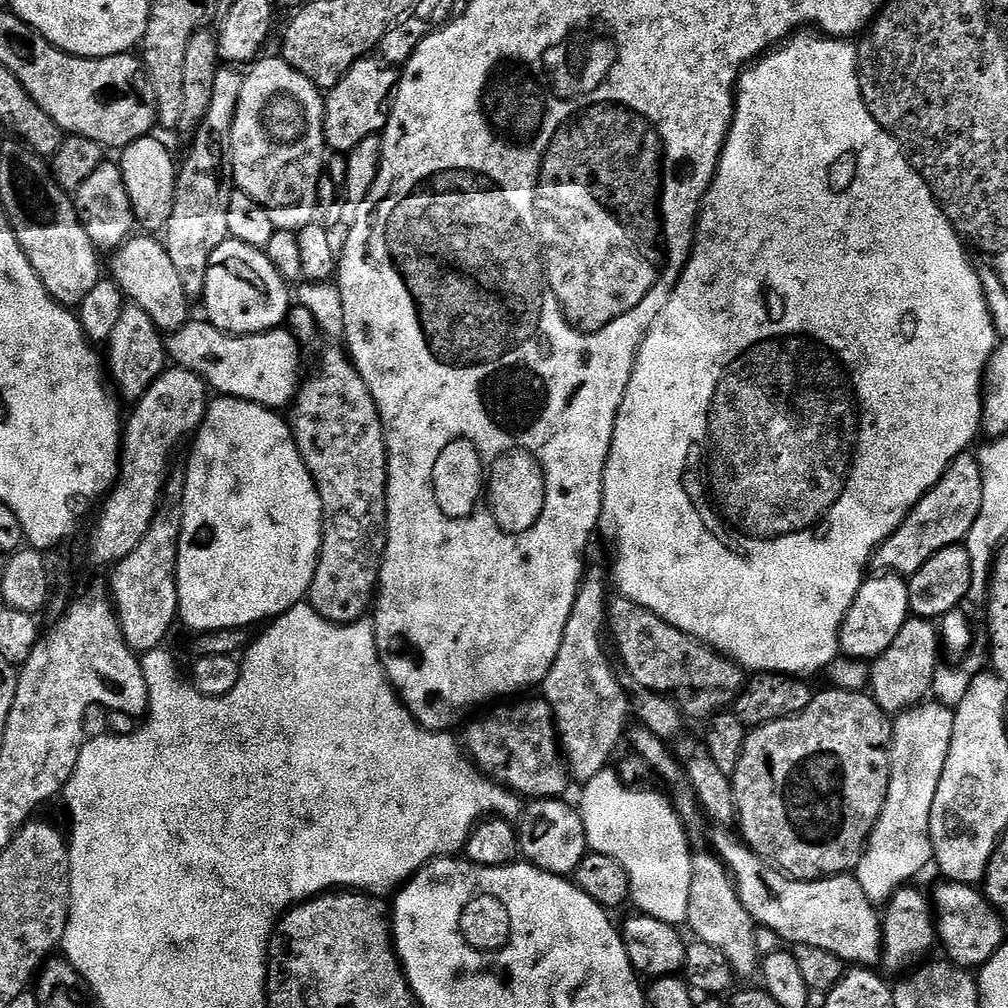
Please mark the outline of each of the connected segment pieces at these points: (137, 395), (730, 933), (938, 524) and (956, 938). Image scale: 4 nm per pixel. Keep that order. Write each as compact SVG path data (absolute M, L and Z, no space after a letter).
M129 303L122 310L122 315L114 326L114 334L110 334L108 339L106 351L107 375L114 388L116 383L115 391L125 401L128 399L130 402L137 402L142 399L146 390L150 390L152 383L163 374L166 367L165 337L150 318L150 314L146 314L146 310L134 303Z
M697 851L692 857L692 881L690 882L690 902L688 903L687 927L692 927L692 932L697 941L702 944L714 946L730 962L733 973L737 977L757 975L758 972L758 953L756 951L756 930L757 925L750 918L748 911L742 906L742 902L736 893L736 886L732 882L732 877L728 875L719 856L715 851Z
M965 454L954 458L940 481L913 506L912 513L900 523L898 530L894 530L884 544L877 546L871 567L880 574L911 578L930 562L930 558L934 558L934 554L938 554L938 550L965 543L982 510L982 502L982 474L977 457Z
M940 882L930 900L934 905L935 935L951 963L965 970L979 969L1006 943L1005 921L984 897L983 891L973 885Z

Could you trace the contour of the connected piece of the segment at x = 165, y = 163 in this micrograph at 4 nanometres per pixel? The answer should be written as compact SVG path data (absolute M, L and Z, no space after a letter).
M149 134L147 136L142 137L140 140L135 140L133 144L127 144L125 148L119 153L118 163L120 165L120 169L122 170L122 178L126 182L126 194L130 194L130 206L134 210L134 214L136 215L136 223L139 225L141 229L145 233L148 234L160 234L167 229L168 223L170 222L170 214L174 210L174 190L176 189L176 173L178 171L177 161L172 161L172 152L167 148L166 145L163 144L160 140L155 140L155 135Z

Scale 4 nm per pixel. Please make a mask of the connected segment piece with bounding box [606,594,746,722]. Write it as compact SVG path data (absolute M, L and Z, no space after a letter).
M616 594L609 599L606 632L610 640L612 636L613 642L616 643L616 648L620 651L620 660L624 663L625 670L632 675L634 684L673 700L689 721L704 722L715 716L717 712L725 711L729 706L735 705L737 696L746 687L746 676L739 664L700 640L686 635L682 630L670 626L665 620L658 618L658 614L638 606L638 602L625 596Z

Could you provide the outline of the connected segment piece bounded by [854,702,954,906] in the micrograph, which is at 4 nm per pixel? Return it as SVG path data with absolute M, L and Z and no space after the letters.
M935 702L916 705L899 713L893 721L891 780L886 802L874 830L868 836L859 866L854 869L856 880L873 905L887 903L898 888L933 861L930 811L953 732L954 710Z

